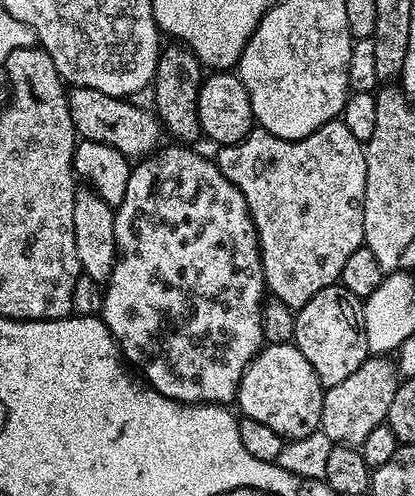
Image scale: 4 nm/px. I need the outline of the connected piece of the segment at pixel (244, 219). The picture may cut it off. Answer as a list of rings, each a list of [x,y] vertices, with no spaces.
[[[174,146],[155,151],[145,158],[139,159],[131,167],[128,178],[128,190],[124,190],[124,202],[116,206],[114,221],[116,222],[116,246],[118,258],[114,261],[112,274],[104,281],[106,293],[102,296],[102,312],[100,318],[108,326],[112,338],[118,344],[118,350],[135,369],[146,375],[145,383],[181,404],[221,404],[229,405],[237,397],[240,378],[244,370],[254,361],[254,357],[262,351],[262,302],[267,295],[266,279],[262,273],[262,251],[258,245],[258,235],[250,217],[244,196],[217,166],[213,159],[205,160],[190,146]]]

